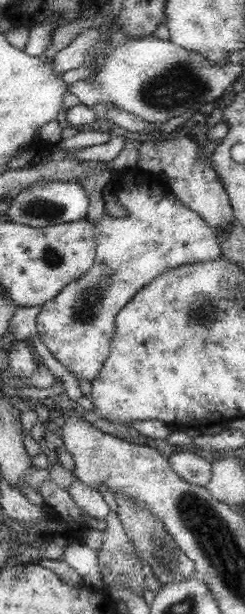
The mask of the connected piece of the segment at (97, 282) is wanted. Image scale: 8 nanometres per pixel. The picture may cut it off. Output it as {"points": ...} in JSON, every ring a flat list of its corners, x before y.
{"points":[[138,166,134,169,122,171,121,178,113,184,113,187,115,188,116,195,118,195,120,201,122,201,122,206,125,208,126,215,120,218,108,218,104,214,102,220,97,225,92,226,97,244,96,260,94,260,92,268,88,270,88,274,86,274,84,278,72,282,72,284,64,288,56,298,52,298,50,302,43,305,43,310,41,310,41,314,37,319,38,336,40,336,42,341,47,345,50,353,52,353,52,355,56,357,69,372,78,375,81,380,91,382,100,375,100,372,104,367,104,362,106,362,109,353,111,352,112,340,115,334,116,316,130,303,130,300,132,300,132,298,146,286,146,284,150,284,152,280,158,278,158,276,162,276,164,272,168,272,168,270,172,270,172,268,178,268,178,266,190,266,190,264,204,264,204,262,212,262,212,260,216,260,216,258,223,256,218,236,214,234,214,231,205,223,205,220,202,220,197,214,188,210,188,208,186,208,179,200,176,200,176,197,169,189,169,185,163,183,158,175,145,171]]}

